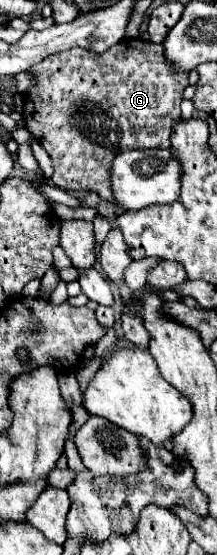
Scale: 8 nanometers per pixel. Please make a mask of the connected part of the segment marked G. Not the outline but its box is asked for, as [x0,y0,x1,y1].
[23,39,189,203]

